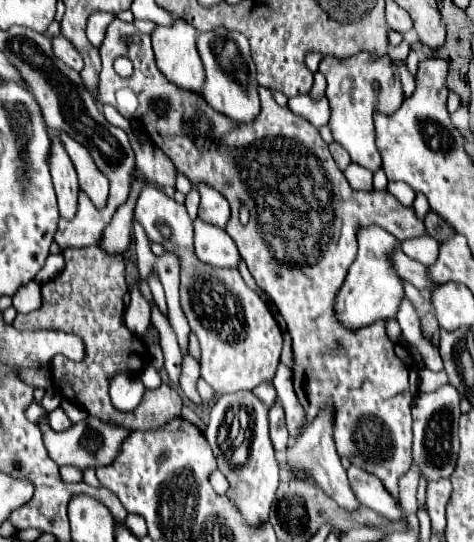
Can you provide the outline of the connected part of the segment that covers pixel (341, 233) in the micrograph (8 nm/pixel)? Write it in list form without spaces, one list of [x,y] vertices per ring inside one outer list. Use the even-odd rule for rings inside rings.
[[[113,19],[107,27],[105,39],[99,47],[103,69],[99,73],[97,103],[109,103],[123,117],[137,119],[149,141],[153,141],[165,155],[173,159],[179,173],[183,173],[193,185],[211,185],[229,201],[231,219],[225,231],[231,235],[241,257],[247,261],[257,285],[277,305],[293,339],[293,387],[301,405],[305,407],[307,421],[317,415],[325,401],[331,403],[337,409],[335,443],[339,455],[347,455],[353,465],[377,475],[385,487],[397,495],[397,479],[411,467],[411,403],[419,383],[417,361],[413,361],[411,353],[405,351],[403,345],[393,343],[387,337],[385,319],[361,329],[349,329],[337,319],[333,303],[345,281],[349,263],[353,263],[357,255],[357,229],[379,225],[385,231],[391,231],[399,241],[405,241],[425,235],[425,223],[417,217],[413,207],[401,205],[389,191],[355,191],[333,161],[319,131],[307,119],[291,113],[289,107],[277,105],[269,89],[259,87],[261,115],[257,121],[237,125],[225,119],[225,115],[217,115],[203,97],[175,89],[173,83],[163,79],[153,59],[149,35],[141,35],[139,43],[129,45],[121,43],[121,35],[139,35],[139,31],[133,23],[121,23],[121,19]],[[119,55],[125,55],[133,61],[135,79],[121,79],[115,73],[113,61]],[[239,199],[243,199],[249,207],[249,225],[239,223]]]

